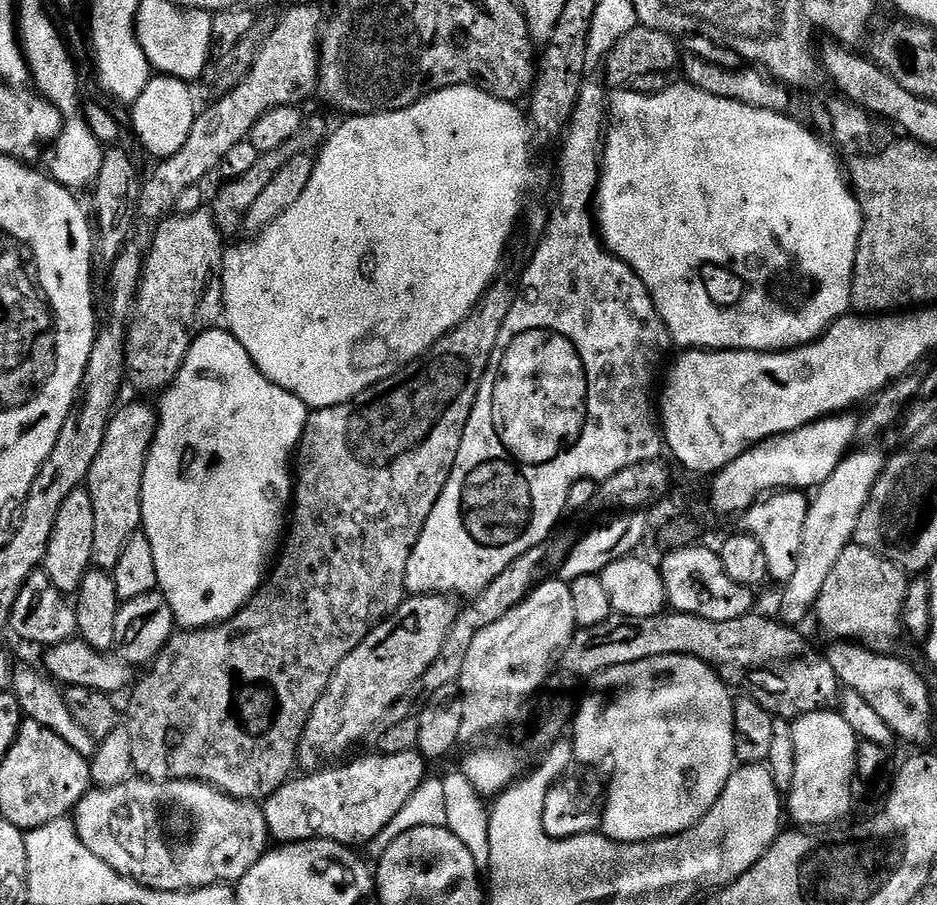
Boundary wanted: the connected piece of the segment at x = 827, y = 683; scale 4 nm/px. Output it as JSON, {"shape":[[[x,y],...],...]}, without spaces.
{"shape":[[[665,611],[650,618],[613,614],[598,626],[581,628],[562,653],[563,671],[573,677],[595,678],[614,666],[659,656],[693,656],[709,664],[725,684],[759,701],[774,718],[793,721],[808,712],[827,709],[837,699],[834,666],[795,627],[779,619],[749,614],[730,622],[710,622],[694,614]]]}

